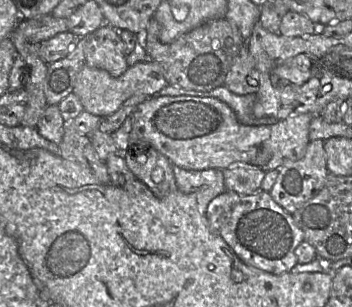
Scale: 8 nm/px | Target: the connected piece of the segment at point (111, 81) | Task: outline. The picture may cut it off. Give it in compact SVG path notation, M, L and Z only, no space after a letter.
M153 60L129 66L119 77L111 76L106 70L84 65L76 76L72 93L79 98L84 111L103 118L116 112L128 98L134 95L145 95L150 98L167 85L161 65Z

